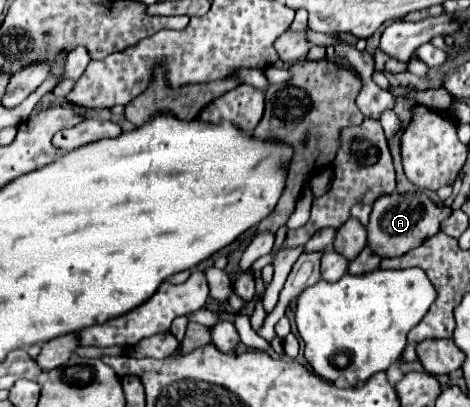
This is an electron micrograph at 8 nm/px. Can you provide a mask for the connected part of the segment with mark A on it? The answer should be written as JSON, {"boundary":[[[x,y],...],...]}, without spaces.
{"boundary":[[[424,190],[398,194],[392,192],[388,196],[380,196],[372,204],[370,212],[370,224],[368,224],[368,246],[380,256],[380,258],[394,258],[402,256],[408,250],[420,246],[426,238],[434,236],[440,230],[440,222],[450,216],[450,208],[444,204],[434,204]]]}

